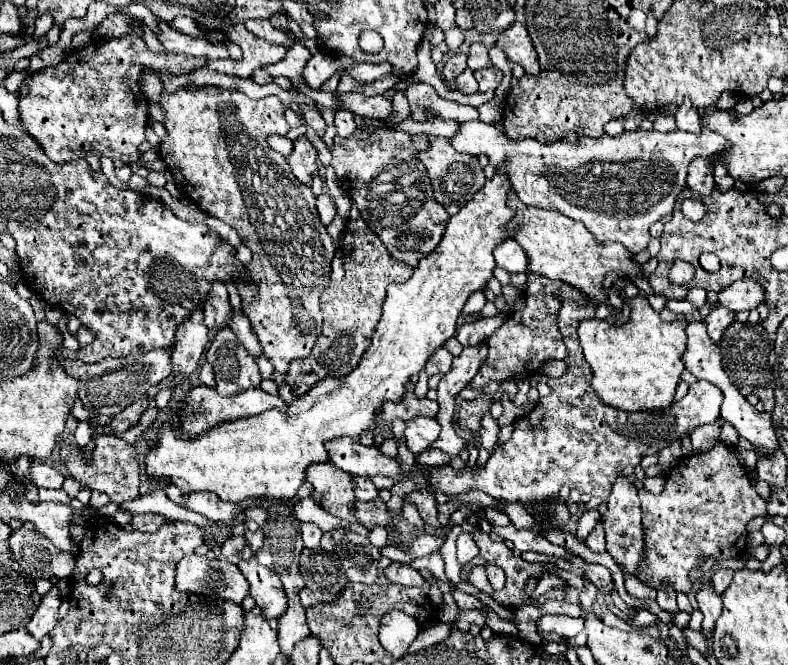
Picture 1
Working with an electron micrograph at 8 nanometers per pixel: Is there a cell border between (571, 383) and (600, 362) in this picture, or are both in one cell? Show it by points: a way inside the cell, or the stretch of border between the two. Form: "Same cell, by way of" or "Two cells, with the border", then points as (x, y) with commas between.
Two cells, with the border (578, 330), (578, 338), (584, 351), (585, 359), (592, 369), (592, 388), (599, 394), (600, 400), (604, 404), (610, 405)

